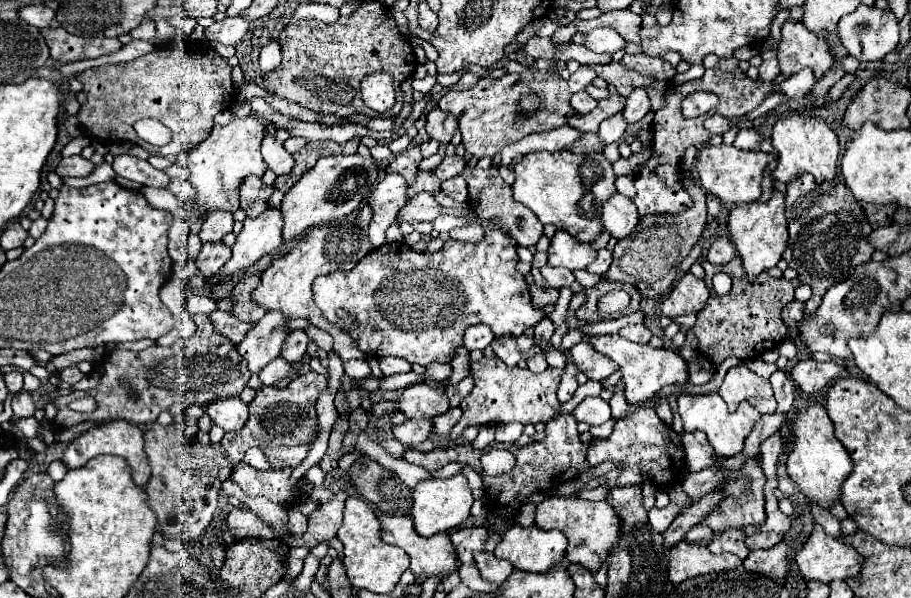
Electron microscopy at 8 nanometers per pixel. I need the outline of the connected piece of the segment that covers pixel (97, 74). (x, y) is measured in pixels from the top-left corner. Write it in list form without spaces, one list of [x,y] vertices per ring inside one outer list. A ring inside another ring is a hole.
[[[178,41],[174,45],[168,45],[154,53],[142,55],[128,63],[104,65],[104,67],[94,67],[94,69],[82,71],[80,79],[84,83],[88,101],[80,107],[78,119],[80,119],[82,127],[86,129],[86,133],[100,141],[130,141],[134,145],[140,145],[148,153],[162,155],[170,161],[176,161],[176,157],[180,153],[188,153],[190,147],[196,147],[198,143],[202,143],[202,139],[206,139],[206,135],[212,129],[212,117],[216,113],[220,113],[222,109],[228,109],[232,105],[232,95],[234,95],[234,83],[230,77],[232,67],[212,47],[202,47],[202,45],[206,45],[206,43]],[[142,117],[160,119],[172,131],[172,141],[164,147],[154,147],[154,145],[142,141],[132,127]]]

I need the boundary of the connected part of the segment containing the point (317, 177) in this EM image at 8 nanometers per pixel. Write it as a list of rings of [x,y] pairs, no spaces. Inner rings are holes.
[[[332,155],[322,157],[318,163],[284,195],[282,199],[282,215],[284,215],[284,241],[296,239],[304,229],[318,227],[324,223],[330,223],[332,219],[350,215],[352,211],[360,209],[366,199],[370,197],[370,191],[380,181],[380,169],[376,165],[374,157],[362,157],[362,155]]]

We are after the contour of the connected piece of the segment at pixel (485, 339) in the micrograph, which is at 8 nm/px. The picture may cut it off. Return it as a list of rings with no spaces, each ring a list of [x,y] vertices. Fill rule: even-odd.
[[[486,325],[468,327],[466,333],[464,333],[464,347],[466,347],[468,351],[474,351],[474,349],[484,351],[492,341],[494,341],[494,333],[492,333],[490,327],[486,327]]]

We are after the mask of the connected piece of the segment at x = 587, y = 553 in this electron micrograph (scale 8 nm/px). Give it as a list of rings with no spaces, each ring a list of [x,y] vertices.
[[[546,497],[536,505],[534,521],[534,525],[540,529],[560,529],[570,541],[566,549],[566,559],[594,573],[600,569],[602,557],[606,557],[618,541],[620,529],[620,519],[606,501],[586,501],[580,497]]]

